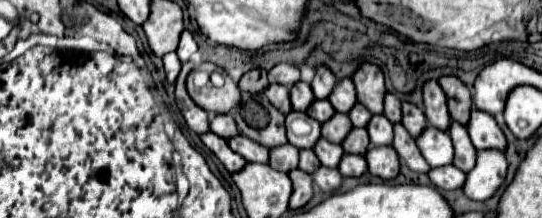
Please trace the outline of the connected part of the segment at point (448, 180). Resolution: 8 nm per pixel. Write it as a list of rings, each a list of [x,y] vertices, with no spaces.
[[[453,165],[435,167],[427,175],[429,175],[431,183],[437,189],[443,189],[443,191],[447,191],[447,189],[459,189],[463,185],[463,179],[465,179],[465,173],[459,171],[457,167],[453,167]]]

